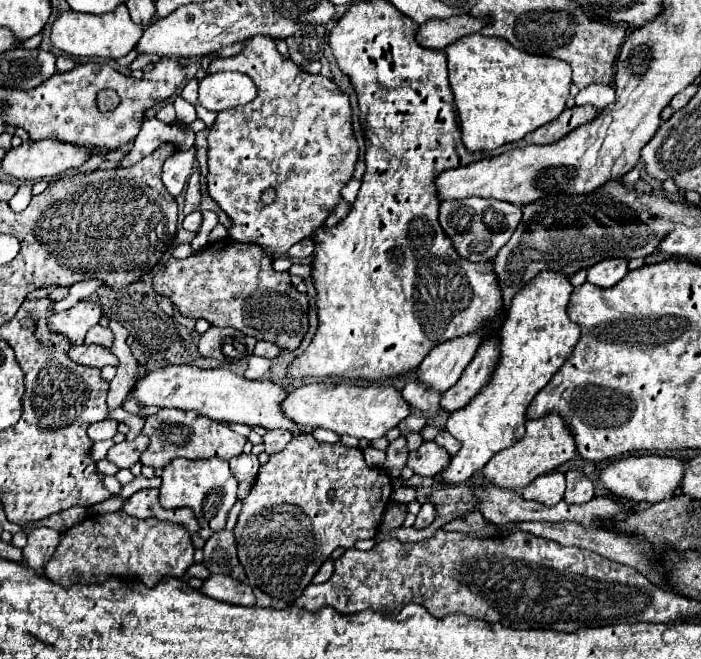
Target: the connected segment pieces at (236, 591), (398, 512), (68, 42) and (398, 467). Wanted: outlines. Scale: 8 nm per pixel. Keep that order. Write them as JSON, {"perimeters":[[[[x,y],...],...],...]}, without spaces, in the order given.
{"perimeters":[[[[211,575],[209,579],[203,581],[201,593],[211,599],[219,599],[223,603],[255,605],[255,595],[251,587],[229,575]]],[[[389,505],[389,509],[383,514],[383,525],[390,529],[397,529],[403,525],[407,511],[403,505]]],[[[125,5],[115,9],[115,13],[107,13],[107,15],[87,15],[87,13],[67,11],[61,13],[51,27],[51,45],[65,51],[67,55],[119,59],[135,47],[135,41],[139,41],[141,33],[143,27],[131,21]]],[[[399,437],[395,441],[389,443],[389,447],[385,449],[387,453],[387,459],[385,459],[385,465],[383,469],[387,471],[389,477],[399,477],[405,463],[407,463],[407,447],[405,447],[405,439]]]]}

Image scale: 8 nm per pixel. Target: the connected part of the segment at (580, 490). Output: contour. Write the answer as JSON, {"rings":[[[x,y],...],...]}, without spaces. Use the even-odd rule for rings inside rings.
{"rings":[[[567,471],[567,491],[565,491],[565,501],[567,503],[587,503],[593,497],[593,483],[583,471]]]}

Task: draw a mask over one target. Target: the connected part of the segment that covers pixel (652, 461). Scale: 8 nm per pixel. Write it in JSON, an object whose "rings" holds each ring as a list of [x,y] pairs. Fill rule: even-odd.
{"rings":[[[631,455],[625,459],[617,459],[609,463],[601,471],[601,481],[603,485],[621,499],[631,499],[631,501],[649,501],[649,503],[659,503],[667,497],[673,497],[675,491],[679,489],[685,473],[685,461],[677,457],[661,457],[661,455]]]}

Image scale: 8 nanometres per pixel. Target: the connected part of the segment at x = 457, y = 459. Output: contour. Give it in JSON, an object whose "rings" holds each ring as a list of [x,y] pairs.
{"rings":[[[541,271],[511,299],[507,319],[499,331],[501,361],[493,379],[465,409],[453,411],[447,419],[447,431],[459,439],[461,449],[439,475],[445,485],[459,485],[467,481],[481,471],[491,457],[515,445],[525,435],[525,409],[549,383],[553,373],[563,365],[579,341],[579,327],[567,317],[571,291],[573,285],[563,273]]]}

